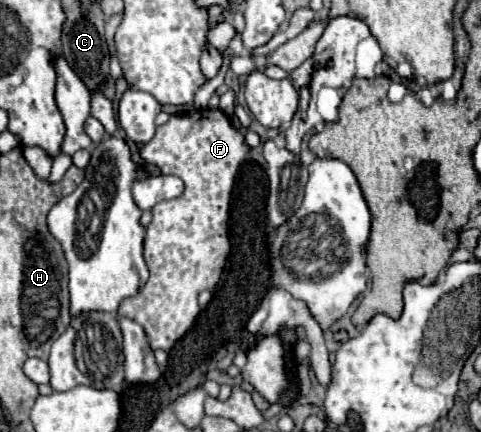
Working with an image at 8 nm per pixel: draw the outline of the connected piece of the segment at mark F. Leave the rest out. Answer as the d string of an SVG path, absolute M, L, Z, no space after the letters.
M203 109L197 115L171 115L171 119L165 125L157 127L155 137L141 149L143 161L157 161L157 167L163 175L175 175L185 183L185 191L177 199L161 201L153 207L153 221L147 227L147 235L143 241L143 255L151 271L149 281L139 289L135 297L125 299L117 309L117 317L125 315L145 329L153 349L169 351L187 333L187 329L199 315L197 295L207 289L211 291L223 273L231 249L228 233L231 189L235 171L247 159L247 153L249 149L243 143L243 133L237 131L219 109Z

